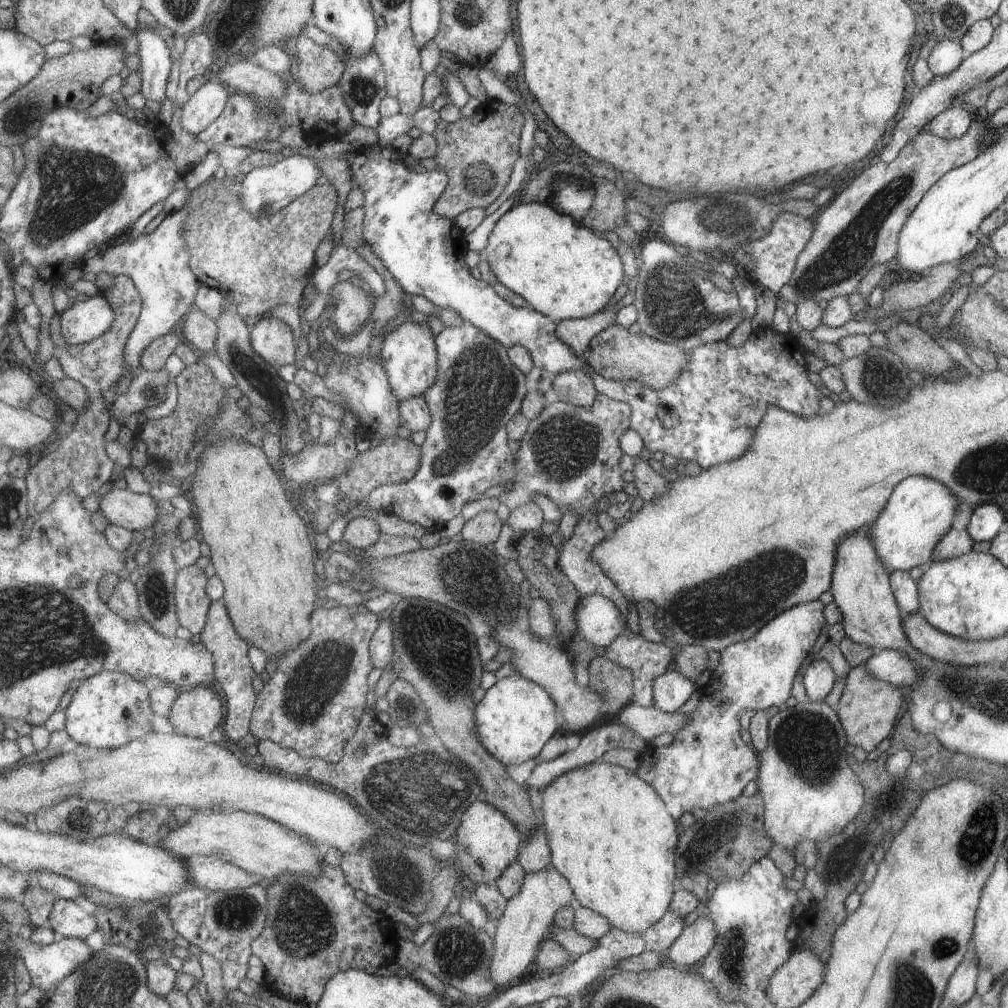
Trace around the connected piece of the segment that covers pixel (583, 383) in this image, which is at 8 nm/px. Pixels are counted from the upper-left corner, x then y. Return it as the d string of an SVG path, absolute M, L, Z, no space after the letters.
M585 370L555 376L553 390L555 390L559 402L565 402L565 404L571 404L577 408L593 408L597 396L599 396L589 372L585 372Z

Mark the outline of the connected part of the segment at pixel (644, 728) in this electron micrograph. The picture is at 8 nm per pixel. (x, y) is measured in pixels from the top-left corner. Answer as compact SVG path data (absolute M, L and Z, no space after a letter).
M629 704L615 716L613 722L627 728L633 734L637 734L637 738L649 742L665 732L675 736L675 732L679 732L685 726L685 716L679 712L667 714L667 712L659 710L657 706L643 708L643 706Z

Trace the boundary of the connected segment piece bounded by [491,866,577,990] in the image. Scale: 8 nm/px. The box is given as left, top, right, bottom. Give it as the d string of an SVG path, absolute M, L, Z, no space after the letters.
M549 866L543 872L527 874L525 884L519 892L519 896L511 898L507 904L507 910L503 918L499 920L497 932L495 932L495 944L497 944L497 956L493 958L493 978L499 984L499 990L507 990L509 984L515 978L521 978L521 974L531 966L531 962L537 960L537 954L543 948L543 942L547 938L553 938L553 930L557 928L557 912L561 908L575 906L575 890L573 884L561 874L555 866Z

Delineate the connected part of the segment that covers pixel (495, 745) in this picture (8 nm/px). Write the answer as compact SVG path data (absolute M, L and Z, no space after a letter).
M519 674L499 680L493 688L489 688L483 700L475 706L473 720L481 744L503 766L519 766L527 760L535 760L545 744L561 734L557 702L553 702L549 690Z

